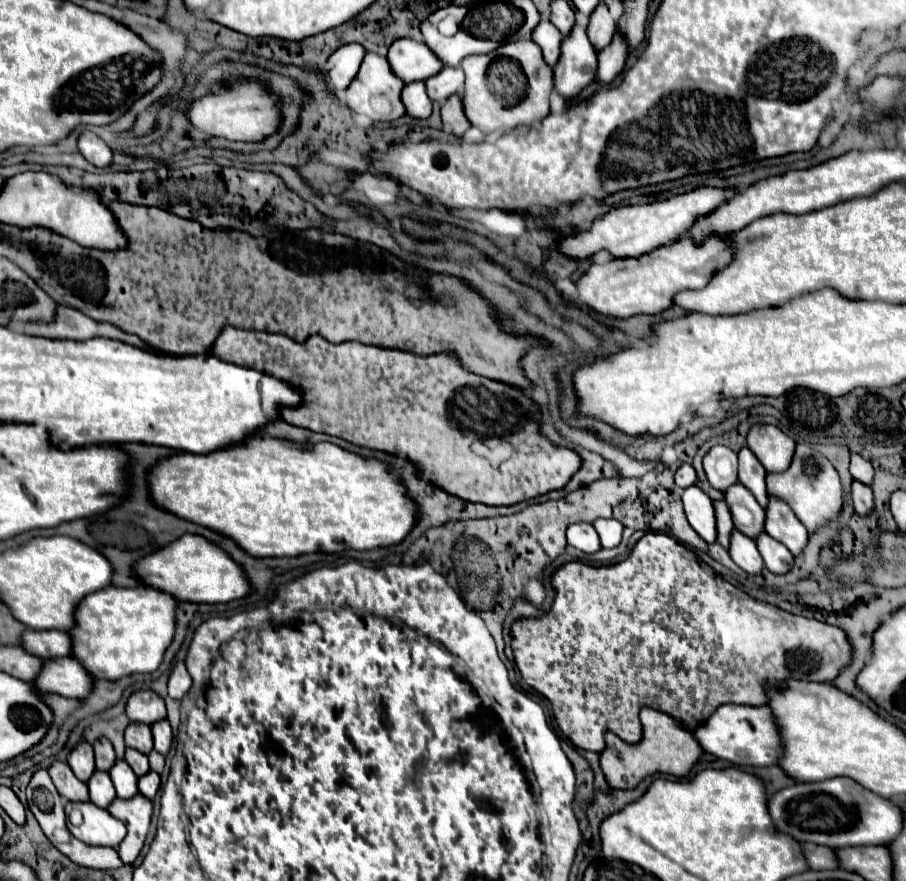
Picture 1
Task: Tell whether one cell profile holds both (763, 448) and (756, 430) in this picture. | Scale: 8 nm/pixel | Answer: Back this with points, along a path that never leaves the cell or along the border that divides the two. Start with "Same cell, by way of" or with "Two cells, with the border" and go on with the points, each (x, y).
Same cell, by way of (760, 439)

